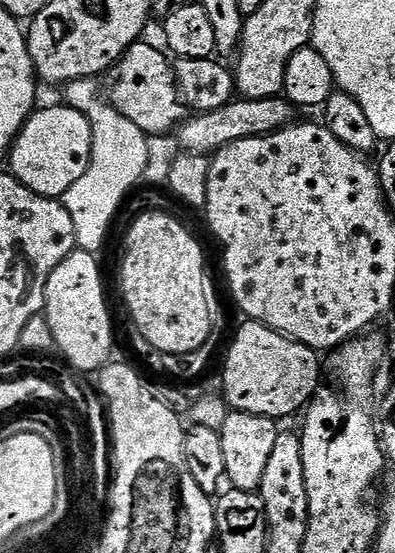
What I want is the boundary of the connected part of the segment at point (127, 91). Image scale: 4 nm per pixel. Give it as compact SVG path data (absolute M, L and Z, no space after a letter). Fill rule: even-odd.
M145 42L131 44L117 66L112 68L113 80L109 83L107 99L117 112L131 121L131 125L139 125L146 137L154 137L165 135L168 131L176 132L187 118L187 108L181 97L181 88L177 85L170 56L160 46L152 47Z

